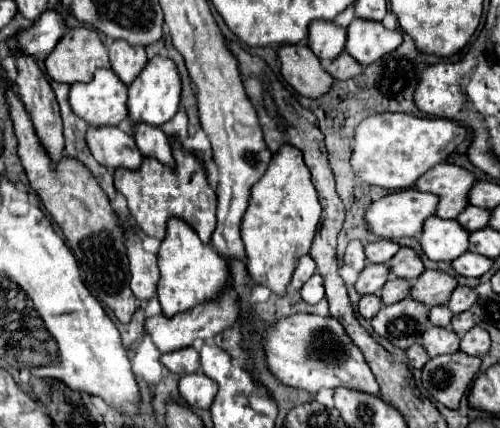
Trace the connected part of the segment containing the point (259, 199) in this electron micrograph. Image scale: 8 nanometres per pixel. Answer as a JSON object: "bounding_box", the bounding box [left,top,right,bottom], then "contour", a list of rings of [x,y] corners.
{"bounding_box":[241,144,319,296],"contour":[[[283,144],[265,176],[253,186],[251,202],[241,224],[241,238],[249,258],[247,268],[255,284],[267,286],[277,296],[285,296],[297,260],[309,254],[317,224],[319,200],[311,184],[311,172],[307,172],[303,162],[303,152],[291,144]]]}

